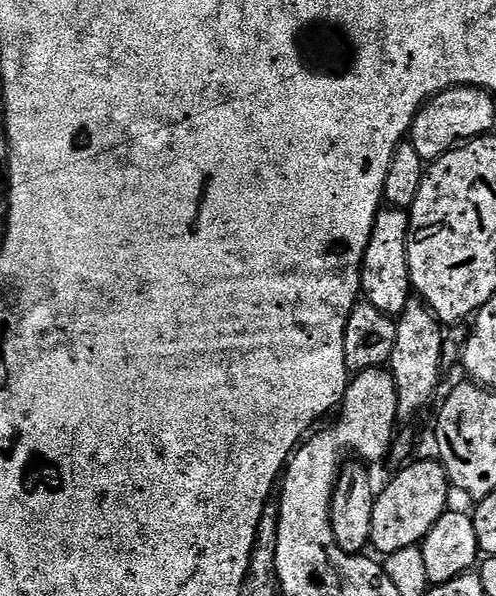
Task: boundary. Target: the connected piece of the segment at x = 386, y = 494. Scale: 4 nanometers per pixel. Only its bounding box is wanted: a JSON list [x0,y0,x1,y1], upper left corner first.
[370,459,452,555]

